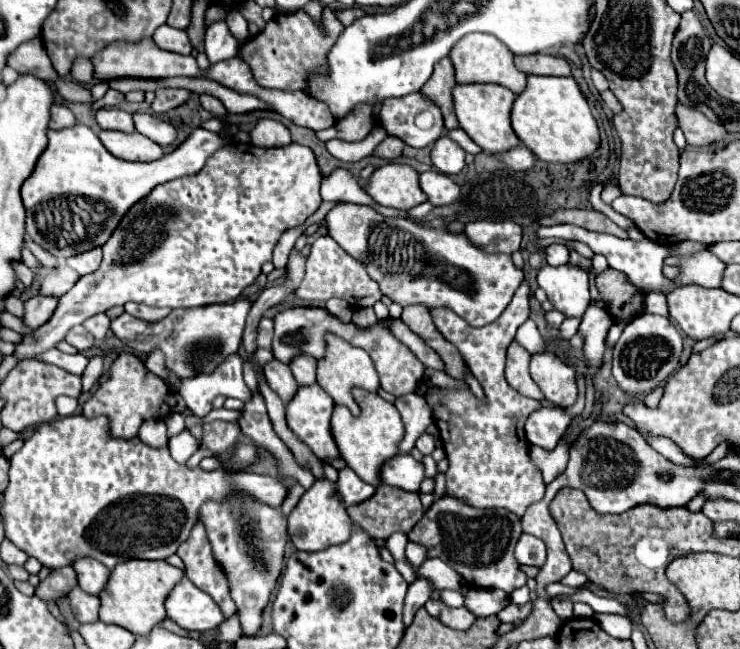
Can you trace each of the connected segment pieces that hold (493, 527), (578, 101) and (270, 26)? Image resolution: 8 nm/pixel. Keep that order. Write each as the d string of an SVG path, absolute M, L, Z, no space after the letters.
M436 497L424 517L408 533L410 541L430 549L430 557L438 557L460 573L468 587L496 587L512 593L528 581L514 557L516 541L522 535L520 519L508 509L476 509L456 497Z
M528 75L528 87L512 107L512 129L520 141L546 163L576 163L590 157L600 147L600 129L572 77Z
M324 7L322 9L322 19L320 25L302 9L294 13L276 13L260 31L256 37L248 39L242 43L238 57L242 57L252 73L254 79L262 87L272 87L272 89L282 89L282 91L298 91L304 89L304 79L306 73L320 63L324 63L324 55L328 49L334 45L336 37L342 33L344 25L336 19L334 11Z

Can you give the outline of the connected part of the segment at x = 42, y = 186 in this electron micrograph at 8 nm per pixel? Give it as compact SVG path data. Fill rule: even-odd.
M74 125L74 127L62 129L62 131L50 129L48 131L48 147L40 155L40 161L36 163L32 177L28 177L28 181L24 181L24 185L22 185L22 201L26 207L26 233L40 247L50 251L54 257L70 257L70 255L86 251L94 245L104 245L108 241L108 237L112 235L112 231L116 229L116 225L120 223L122 215L136 201L146 197L160 183L198 173L206 165L208 157L212 157L212 153L216 153L216 149L224 147L226 143L232 143L232 139L222 133L214 133L214 131L196 127L192 131L192 135L170 155L164 155L152 163L130 163L130 161L122 161L122 159L116 159L114 155L110 155L106 151L106 147L100 143L98 135L86 125ZM72 221L80 221L80 233L78 233L78 227L74 229Z

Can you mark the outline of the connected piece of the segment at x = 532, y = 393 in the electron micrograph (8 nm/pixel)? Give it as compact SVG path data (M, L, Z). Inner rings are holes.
M514 339L508 347L508 359L506 359L506 381L524 397L532 397L532 399L542 399L542 393L538 389L538 385L532 381L530 373L528 373L528 361L530 361L530 353L524 351L518 341Z

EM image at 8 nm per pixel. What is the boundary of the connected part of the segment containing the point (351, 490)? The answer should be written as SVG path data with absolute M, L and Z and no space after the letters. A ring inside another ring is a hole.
M348 467L338 471L336 487L338 487L338 493L340 493L344 505L362 503L362 501L370 499L376 491L372 485L360 481L360 477L356 477L356 473L352 473L352 469L348 469Z

